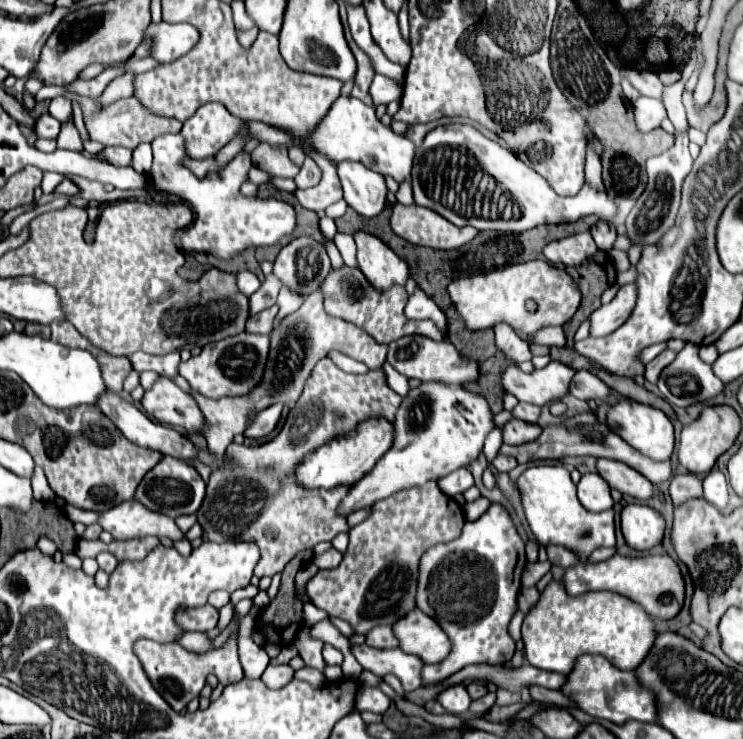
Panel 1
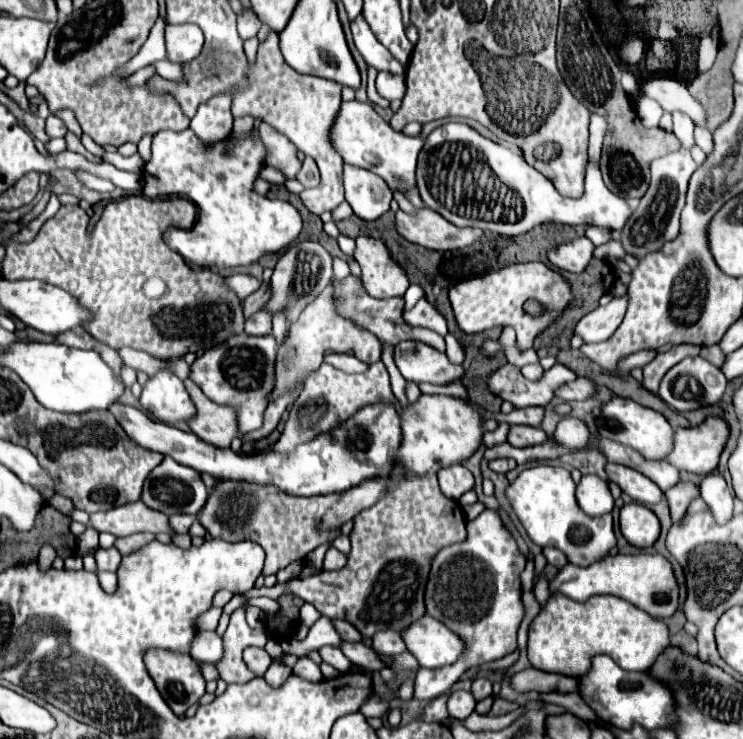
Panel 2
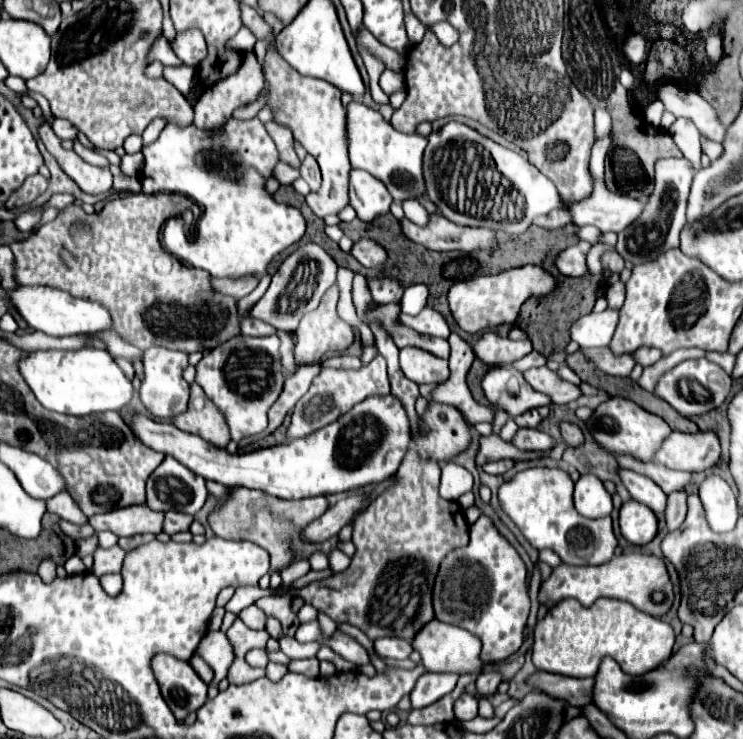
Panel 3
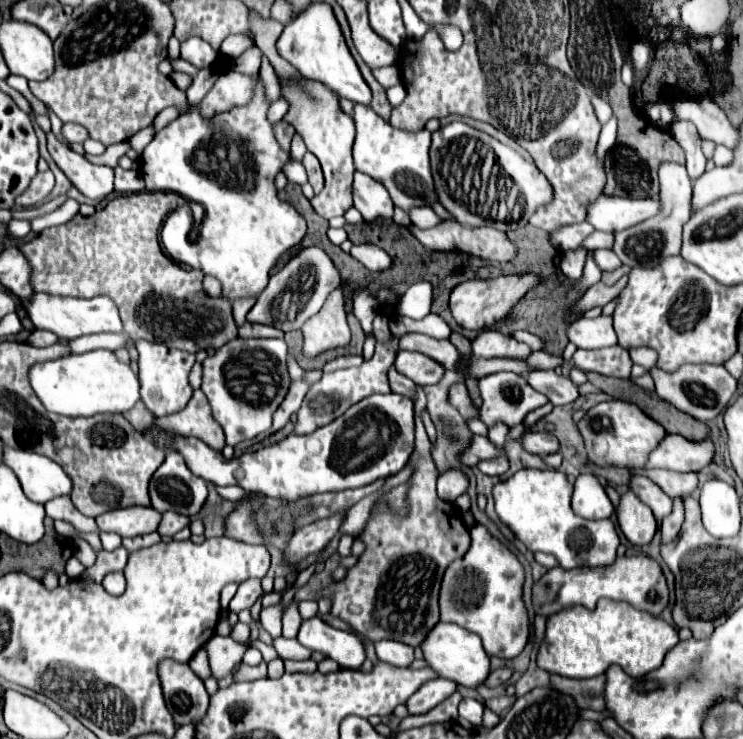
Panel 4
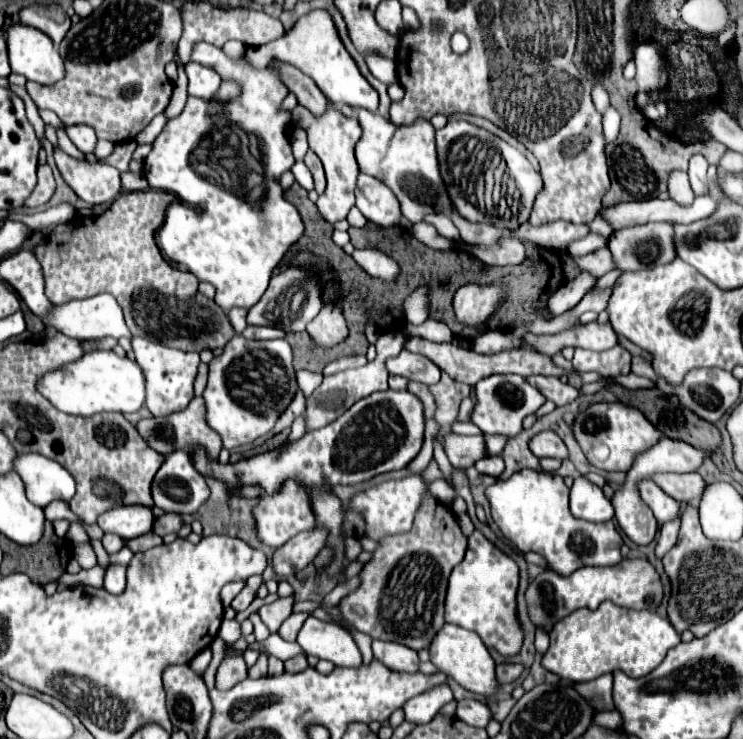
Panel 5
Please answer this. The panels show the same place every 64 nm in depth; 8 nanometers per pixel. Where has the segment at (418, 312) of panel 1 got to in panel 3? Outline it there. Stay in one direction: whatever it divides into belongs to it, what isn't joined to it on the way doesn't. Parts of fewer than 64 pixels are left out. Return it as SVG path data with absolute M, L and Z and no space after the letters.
M424 306L420 310L420 314L416 314L416 316L400 314L400 322L414 328L420 334L430 334L430 336L440 336L440 338L448 338L448 334L450 334L444 316L436 310L432 310L430 306Z

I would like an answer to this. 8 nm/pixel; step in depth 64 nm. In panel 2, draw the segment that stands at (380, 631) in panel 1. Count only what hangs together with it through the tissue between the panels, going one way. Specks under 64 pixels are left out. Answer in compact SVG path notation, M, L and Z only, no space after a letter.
M376 632L376 636L372 636L372 648L380 654L400 654L406 650L402 638L398 632Z

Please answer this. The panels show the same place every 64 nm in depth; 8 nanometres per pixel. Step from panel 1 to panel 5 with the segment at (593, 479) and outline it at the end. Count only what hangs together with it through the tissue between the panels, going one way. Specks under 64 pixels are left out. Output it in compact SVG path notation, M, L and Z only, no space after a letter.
M586 476L574 480L570 492L570 510L576 518L584 518L588 522L606 522L614 518L610 500L604 496L602 488L592 484Z

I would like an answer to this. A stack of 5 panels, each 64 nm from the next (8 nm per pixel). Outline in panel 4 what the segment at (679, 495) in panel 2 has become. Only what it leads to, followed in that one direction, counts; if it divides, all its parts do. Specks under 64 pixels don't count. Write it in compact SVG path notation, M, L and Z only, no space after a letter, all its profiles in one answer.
M674 498L672 512L662 520L662 542L670 542L678 536L682 520L684 520L684 500Z

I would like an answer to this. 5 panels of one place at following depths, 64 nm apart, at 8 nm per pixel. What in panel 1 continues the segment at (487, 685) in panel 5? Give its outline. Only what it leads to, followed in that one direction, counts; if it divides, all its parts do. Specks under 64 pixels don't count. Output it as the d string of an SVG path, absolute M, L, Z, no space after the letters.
M418 608L416 612L408 612L404 620L398 620L392 630L396 632L400 648L408 654L420 656L426 664L442 662L450 652L450 640L438 622Z

